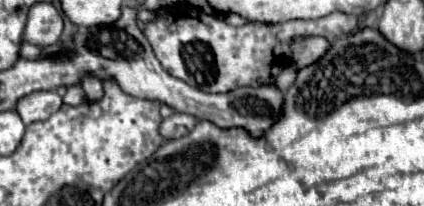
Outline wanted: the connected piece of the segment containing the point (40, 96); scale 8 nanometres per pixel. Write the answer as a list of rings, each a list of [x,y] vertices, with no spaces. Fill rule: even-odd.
[[[35,91],[31,95],[25,95],[17,103],[17,113],[21,115],[23,123],[29,125],[35,121],[49,119],[49,115],[53,115],[61,107],[61,103],[63,101],[57,91]]]

